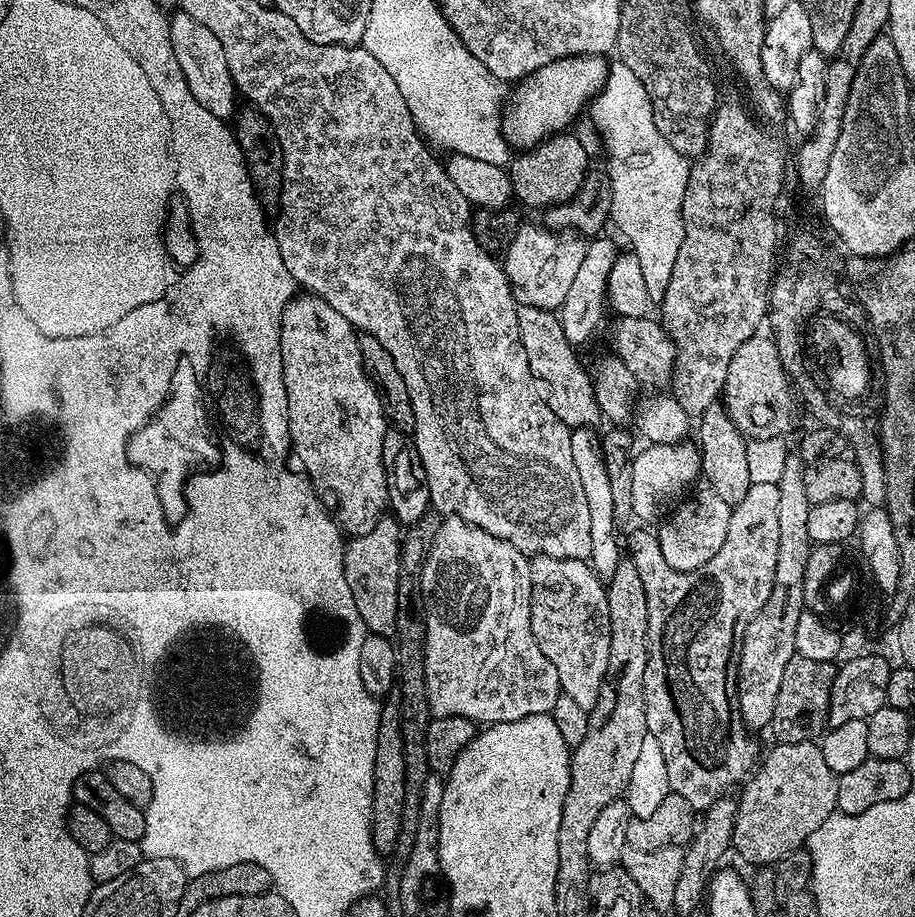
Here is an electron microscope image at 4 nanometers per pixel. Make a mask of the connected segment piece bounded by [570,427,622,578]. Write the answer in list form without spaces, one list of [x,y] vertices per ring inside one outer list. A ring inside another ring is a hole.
[[[591,427],[574,428],[570,431],[570,454],[574,458],[574,467],[578,470],[578,478],[582,478],[582,490],[586,493],[586,502],[590,509],[590,554],[588,560],[591,563],[592,569],[596,571],[597,576],[607,578],[618,570],[622,559],[622,536],[618,531],[618,525],[614,518],[614,497],[610,491],[610,478],[606,475],[606,462],[601,445],[598,443],[598,436],[595,436]]]

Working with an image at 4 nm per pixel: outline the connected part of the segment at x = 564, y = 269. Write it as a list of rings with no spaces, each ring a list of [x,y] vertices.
[[[525,223],[520,232],[510,241],[502,256],[504,273],[508,275],[508,281],[512,283],[512,291],[523,303],[539,308],[559,310],[562,302],[566,302],[566,293],[570,291],[570,285],[578,274],[578,266],[582,266],[582,258],[586,247],[583,235],[572,230],[549,230],[539,223]]]

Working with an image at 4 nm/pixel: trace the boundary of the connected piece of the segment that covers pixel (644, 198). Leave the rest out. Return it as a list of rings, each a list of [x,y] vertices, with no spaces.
[[[619,62],[609,63],[604,88],[591,101],[591,112],[608,151],[606,171],[612,187],[611,223],[616,223],[617,230],[632,243],[629,244],[631,251],[636,253],[646,277],[646,290],[650,290],[653,302],[659,302],[672,277],[674,262],[678,262],[678,250],[684,237],[680,204],[686,194],[689,161],[684,161],[682,153],[658,134],[652,100],[634,68]]]

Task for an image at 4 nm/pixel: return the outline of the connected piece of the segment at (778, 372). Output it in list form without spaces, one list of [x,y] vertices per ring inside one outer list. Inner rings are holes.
[[[757,334],[746,338],[726,370],[722,393],[724,409],[730,414],[734,426],[746,438],[767,440],[771,436],[784,436],[792,428],[792,388],[788,385],[790,373],[784,368],[784,357],[779,343],[768,336]]]

